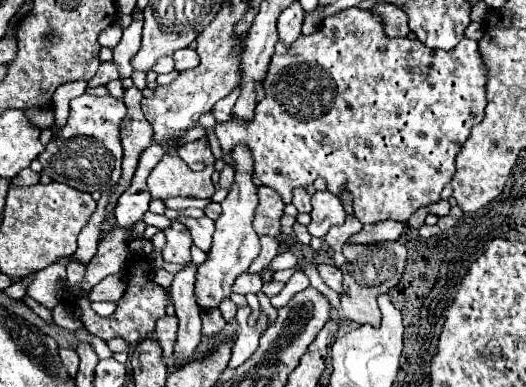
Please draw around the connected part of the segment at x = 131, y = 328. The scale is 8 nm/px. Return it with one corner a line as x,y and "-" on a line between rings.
132,261
126,275
128,275
126,291
124,291
122,299
118,301
116,311
114,311
110,317
100,317
100,315
96,315
96,313
90,309
92,301
88,299
88,295
86,295
84,291
72,295
72,297
68,299
68,305
74,305
74,307
82,313
82,325
84,325
90,333
98,335
98,337
104,339
104,341
108,341
108,339
112,339
112,337
118,335
118,337
124,337
128,343
134,345
134,343
138,343
138,341
142,341
142,339
146,339
146,337
152,337
156,321
166,315
166,303
164,303
166,289
152,281
152,265
150,265
150,261

